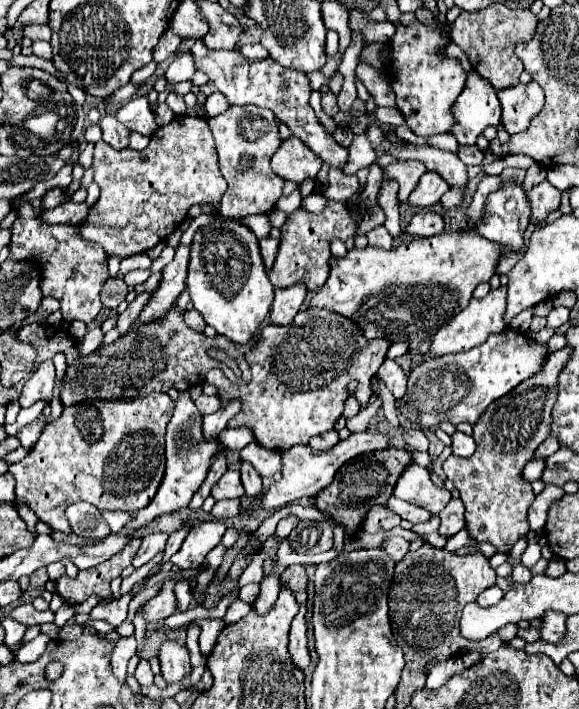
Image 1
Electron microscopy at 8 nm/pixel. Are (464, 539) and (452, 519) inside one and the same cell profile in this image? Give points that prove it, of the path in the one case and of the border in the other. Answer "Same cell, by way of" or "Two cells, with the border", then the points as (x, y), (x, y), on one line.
Two cells, with the border (447, 540), (456, 535), (460, 530), (465, 528)

